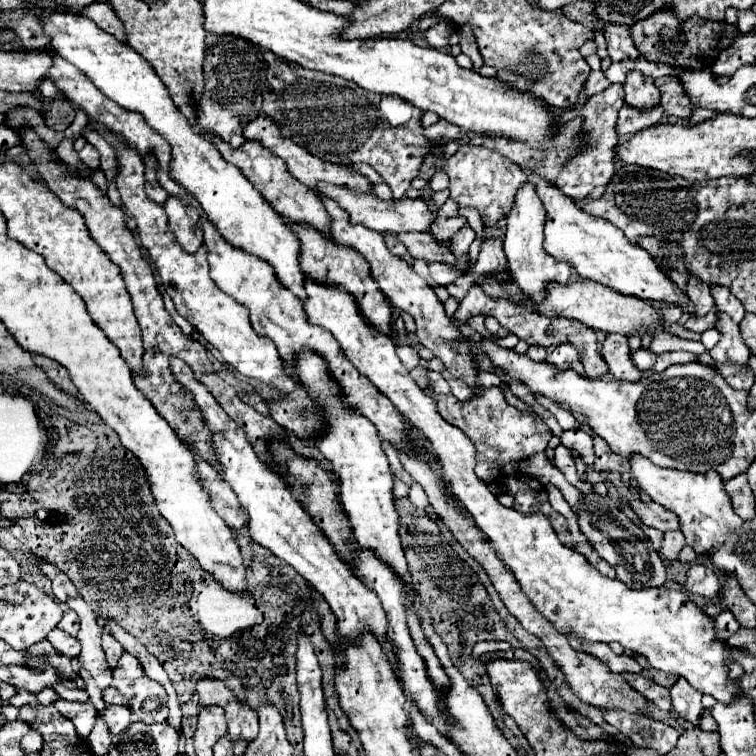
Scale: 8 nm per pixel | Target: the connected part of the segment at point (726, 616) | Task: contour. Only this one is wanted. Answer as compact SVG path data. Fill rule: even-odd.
M723 611L721 615L715 617L715 639L729 639L735 631L739 629L739 623L735 623L735 617L731 615L731 611Z

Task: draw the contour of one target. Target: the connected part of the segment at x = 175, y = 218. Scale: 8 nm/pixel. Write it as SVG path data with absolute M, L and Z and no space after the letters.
M169 197L163 207L169 217L169 227L175 233L179 245L187 253L195 253L203 245L203 229L199 227L199 211L191 209L179 197Z

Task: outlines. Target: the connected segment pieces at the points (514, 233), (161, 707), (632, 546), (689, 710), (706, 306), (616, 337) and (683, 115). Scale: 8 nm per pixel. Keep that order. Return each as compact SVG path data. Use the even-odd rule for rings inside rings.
M523 183L515 195L515 203L507 215L507 231L503 237L505 245L505 255L509 261L509 269L515 277L515 283L523 289L523 293L529 299L543 299L547 283L567 283L571 267L567 261L557 261L553 259L545 249L543 249L543 225L545 225L545 207L541 199L535 193L535 187L531 183Z
M113 679L113 683L103 691L103 701L107 705L125 705L131 711L133 721L141 723L163 723L167 719L167 693L165 689L149 679Z
M595 491L583 493L575 513L577 513L581 533L587 537L591 547L599 553L599 557L605 559L611 567L615 567L617 579L621 583L625 583L631 589L661 587L665 583L667 573L659 553L653 549L647 535L637 525L633 525L625 513L621 513L617 503L611 501L609 495L599 495Z
M679 677L677 683L671 687L671 699L673 699L673 709L687 721L691 723L699 723L699 715L701 715L701 691L695 691L695 687L691 687L687 683L687 679Z
M689 275L689 279L687 279L685 293L695 303L695 307L697 307L695 315L699 315L699 317L701 315L707 315L713 309L713 305L715 305L715 301L711 297L711 291L709 291L709 285L703 283L701 279L695 279L693 275Z
M619 333L607 335L601 355L609 367L609 373L619 381L635 383L641 379L641 371L631 363L629 353L631 351L629 351L629 343L625 335L619 335Z
M677 77L655 79L655 87L661 91L661 107L667 115L675 115L679 119L687 119L691 115L693 105L683 93L683 87Z

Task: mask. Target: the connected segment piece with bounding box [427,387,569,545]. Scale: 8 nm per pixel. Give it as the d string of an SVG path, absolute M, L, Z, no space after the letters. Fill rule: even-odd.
M491 387L485 389L483 395L473 397L469 401L459 401L453 395L435 395L431 391L427 391L429 395L435 397L439 413L445 421L449 421L451 425L459 427L461 431L465 431L465 435L473 441L475 449L477 449L477 465L475 465L475 473L477 477L483 480L486 484L501 483L503 487L507 487L511 491L511 495L515 497L513 509L519 513L543 513L545 517L549 517L553 529L557 531L557 535L561 537L561 543L569 545L569 531L567 531L567 521L563 515L559 515L547 499L545 487L529 487L533 483L533 479L519 475L515 471L515 461L523 459L523 457L531 457L535 453L541 453L547 449L547 443L551 439L551 431L549 427L525 413L519 411L517 407L509 405L501 393L501 389Z

